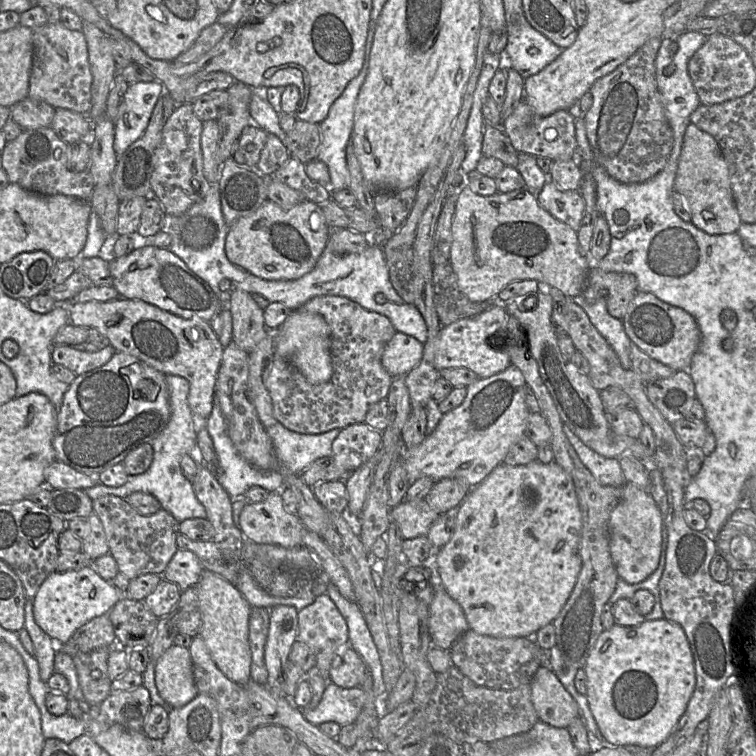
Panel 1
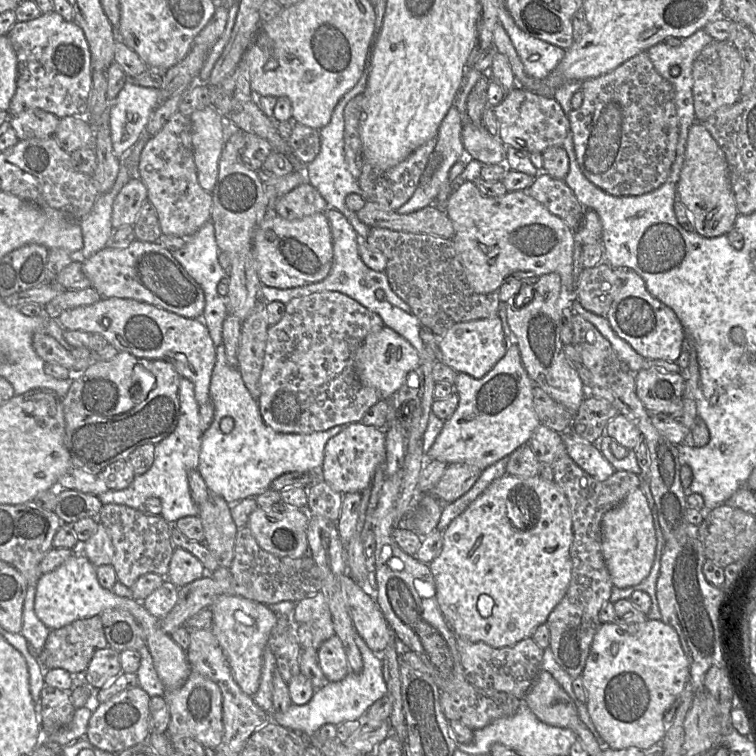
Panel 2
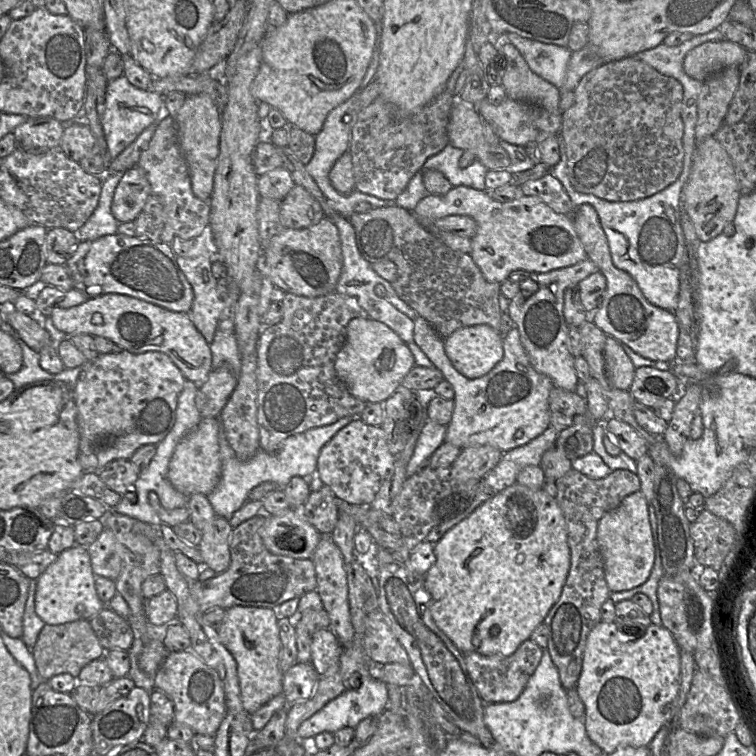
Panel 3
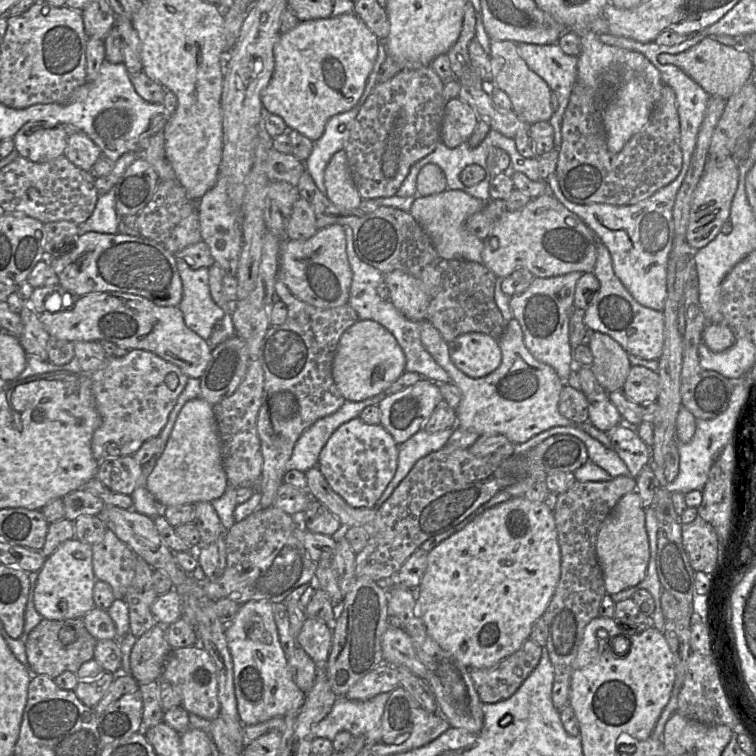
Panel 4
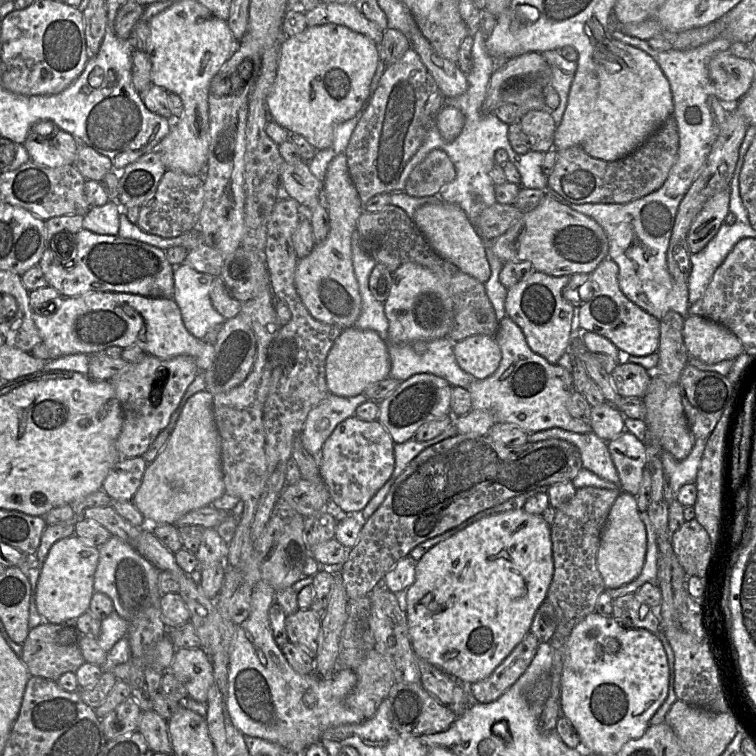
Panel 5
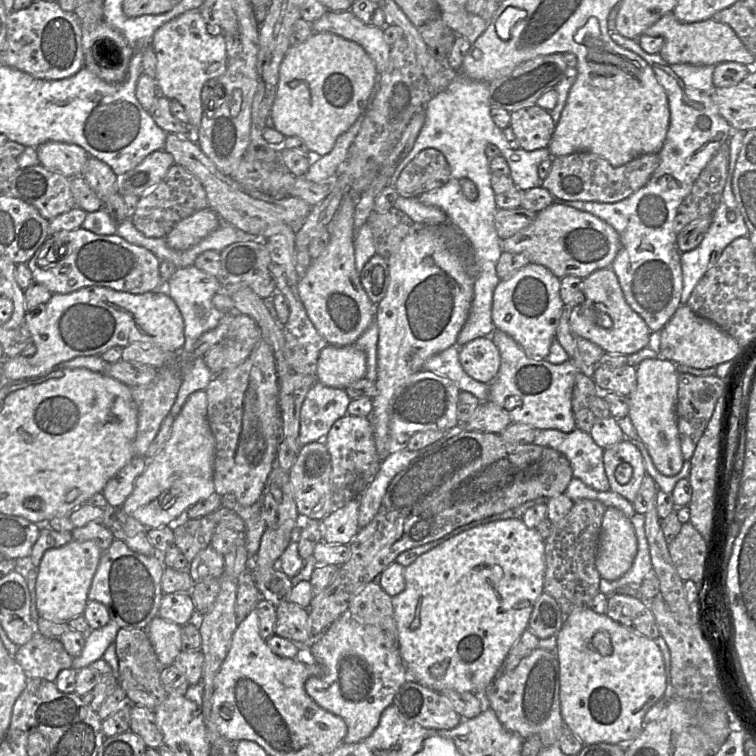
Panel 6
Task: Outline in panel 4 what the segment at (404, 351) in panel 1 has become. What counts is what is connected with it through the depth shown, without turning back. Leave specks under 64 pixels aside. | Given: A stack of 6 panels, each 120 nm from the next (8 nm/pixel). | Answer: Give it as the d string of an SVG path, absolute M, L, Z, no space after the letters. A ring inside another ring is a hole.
M358 320L340 337L332 361L333 380L346 401L359 402L384 396L386 389L404 372L405 354L395 337L373 320Z

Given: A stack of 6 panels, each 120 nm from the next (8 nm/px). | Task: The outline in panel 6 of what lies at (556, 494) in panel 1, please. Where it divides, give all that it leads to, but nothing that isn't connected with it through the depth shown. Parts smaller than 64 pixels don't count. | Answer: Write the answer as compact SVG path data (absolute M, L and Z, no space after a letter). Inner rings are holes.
M522 518L498 520L485 525L479 525L451 537L437 547L420 555L404 570L404 590L392 597L394 618L398 630L398 650L410 678L437 692L452 689L456 691L469 691L475 694L484 694L485 701L485 692L496 678L497 671L501 667L504 659L522 633L528 628L528 622L534 605L544 592L545 571L545 540L536 528L528 528L524 524Z

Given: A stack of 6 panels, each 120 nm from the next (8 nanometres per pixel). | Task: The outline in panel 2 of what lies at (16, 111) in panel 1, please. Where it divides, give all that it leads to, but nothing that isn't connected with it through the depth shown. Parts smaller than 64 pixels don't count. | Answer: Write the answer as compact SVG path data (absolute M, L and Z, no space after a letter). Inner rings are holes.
M29 109L10 116L11 127L19 140L54 137L60 119L52 113Z

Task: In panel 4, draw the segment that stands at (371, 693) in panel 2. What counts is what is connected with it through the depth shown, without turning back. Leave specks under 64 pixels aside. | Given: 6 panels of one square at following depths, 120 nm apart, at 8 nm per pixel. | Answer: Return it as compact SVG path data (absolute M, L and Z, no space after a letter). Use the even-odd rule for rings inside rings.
M385 692L366 700L350 700L346 697L339 697L333 705L330 713L319 722L315 728L316 738L327 738L333 742L335 736L341 731L348 731L353 737L363 736L367 738L370 732L375 732L382 724L382 716L390 693Z

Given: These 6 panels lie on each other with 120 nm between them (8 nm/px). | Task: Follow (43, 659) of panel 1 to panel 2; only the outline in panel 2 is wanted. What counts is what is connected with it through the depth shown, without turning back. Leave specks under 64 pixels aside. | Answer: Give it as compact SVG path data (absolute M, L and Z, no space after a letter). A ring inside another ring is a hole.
M28 585L23 606L23 623L21 634L37 652L43 650L50 629L45 626L34 612L36 585Z

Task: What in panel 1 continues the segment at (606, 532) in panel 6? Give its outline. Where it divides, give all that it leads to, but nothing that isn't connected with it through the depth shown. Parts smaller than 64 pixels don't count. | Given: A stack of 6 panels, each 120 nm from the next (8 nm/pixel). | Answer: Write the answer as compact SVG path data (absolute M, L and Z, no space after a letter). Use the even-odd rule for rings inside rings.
M631 482L623 486L621 500L609 519L609 550L617 574L629 584L647 579L658 567L662 546L662 513L647 489Z

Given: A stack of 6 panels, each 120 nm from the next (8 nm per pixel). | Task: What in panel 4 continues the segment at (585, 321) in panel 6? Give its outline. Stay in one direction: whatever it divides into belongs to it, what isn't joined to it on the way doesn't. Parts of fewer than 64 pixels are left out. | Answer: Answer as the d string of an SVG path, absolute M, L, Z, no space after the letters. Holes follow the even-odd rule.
M598 241L597 259L593 270L600 287L591 304L584 310L584 322L590 331L609 335L628 353L645 360L659 360L664 345L663 311L639 304L614 274L612 258L607 247Z

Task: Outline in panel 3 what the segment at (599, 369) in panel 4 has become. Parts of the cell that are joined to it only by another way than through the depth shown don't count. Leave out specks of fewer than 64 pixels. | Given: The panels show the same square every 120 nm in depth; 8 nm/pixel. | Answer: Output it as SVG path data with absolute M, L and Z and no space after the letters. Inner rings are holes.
M607 336L604 346L605 373L609 382L617 389L629 390L635 367L625 353L622 344Z

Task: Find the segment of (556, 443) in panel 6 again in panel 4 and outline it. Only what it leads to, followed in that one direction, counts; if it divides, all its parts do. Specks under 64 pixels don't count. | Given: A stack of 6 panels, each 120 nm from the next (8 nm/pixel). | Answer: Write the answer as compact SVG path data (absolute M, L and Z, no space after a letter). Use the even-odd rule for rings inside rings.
M579 426L552 427L533 436L526 442L515 444L514 453L526 452L556 434L570 434L583 441L587 448L589 460L607 471L612 477L630 476L628 467L613 448L606 447Z

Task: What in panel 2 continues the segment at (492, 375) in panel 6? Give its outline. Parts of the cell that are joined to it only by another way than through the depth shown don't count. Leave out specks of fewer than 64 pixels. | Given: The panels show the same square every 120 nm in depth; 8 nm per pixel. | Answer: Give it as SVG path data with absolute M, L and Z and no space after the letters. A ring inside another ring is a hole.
M499 316L460 322L453 325L438 340L441 361L452 367L457 373L465 373L475 379L483 378L505 356L508 341Z

